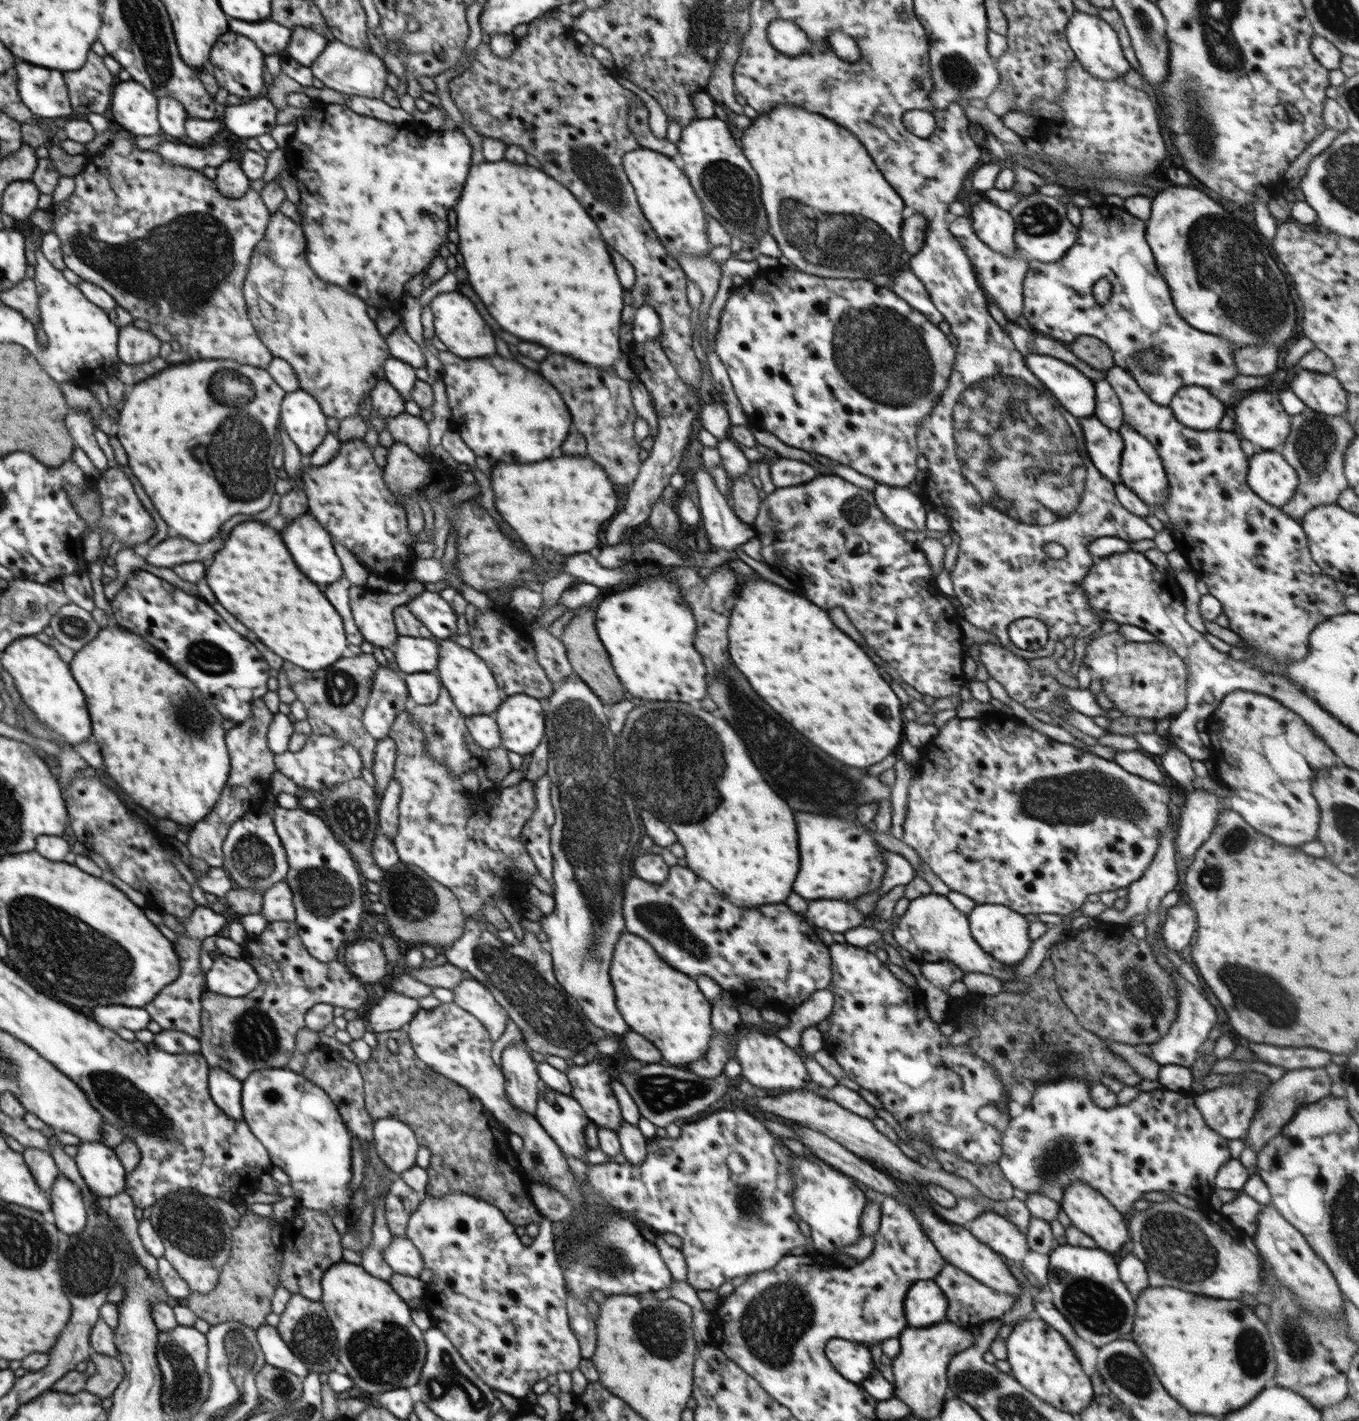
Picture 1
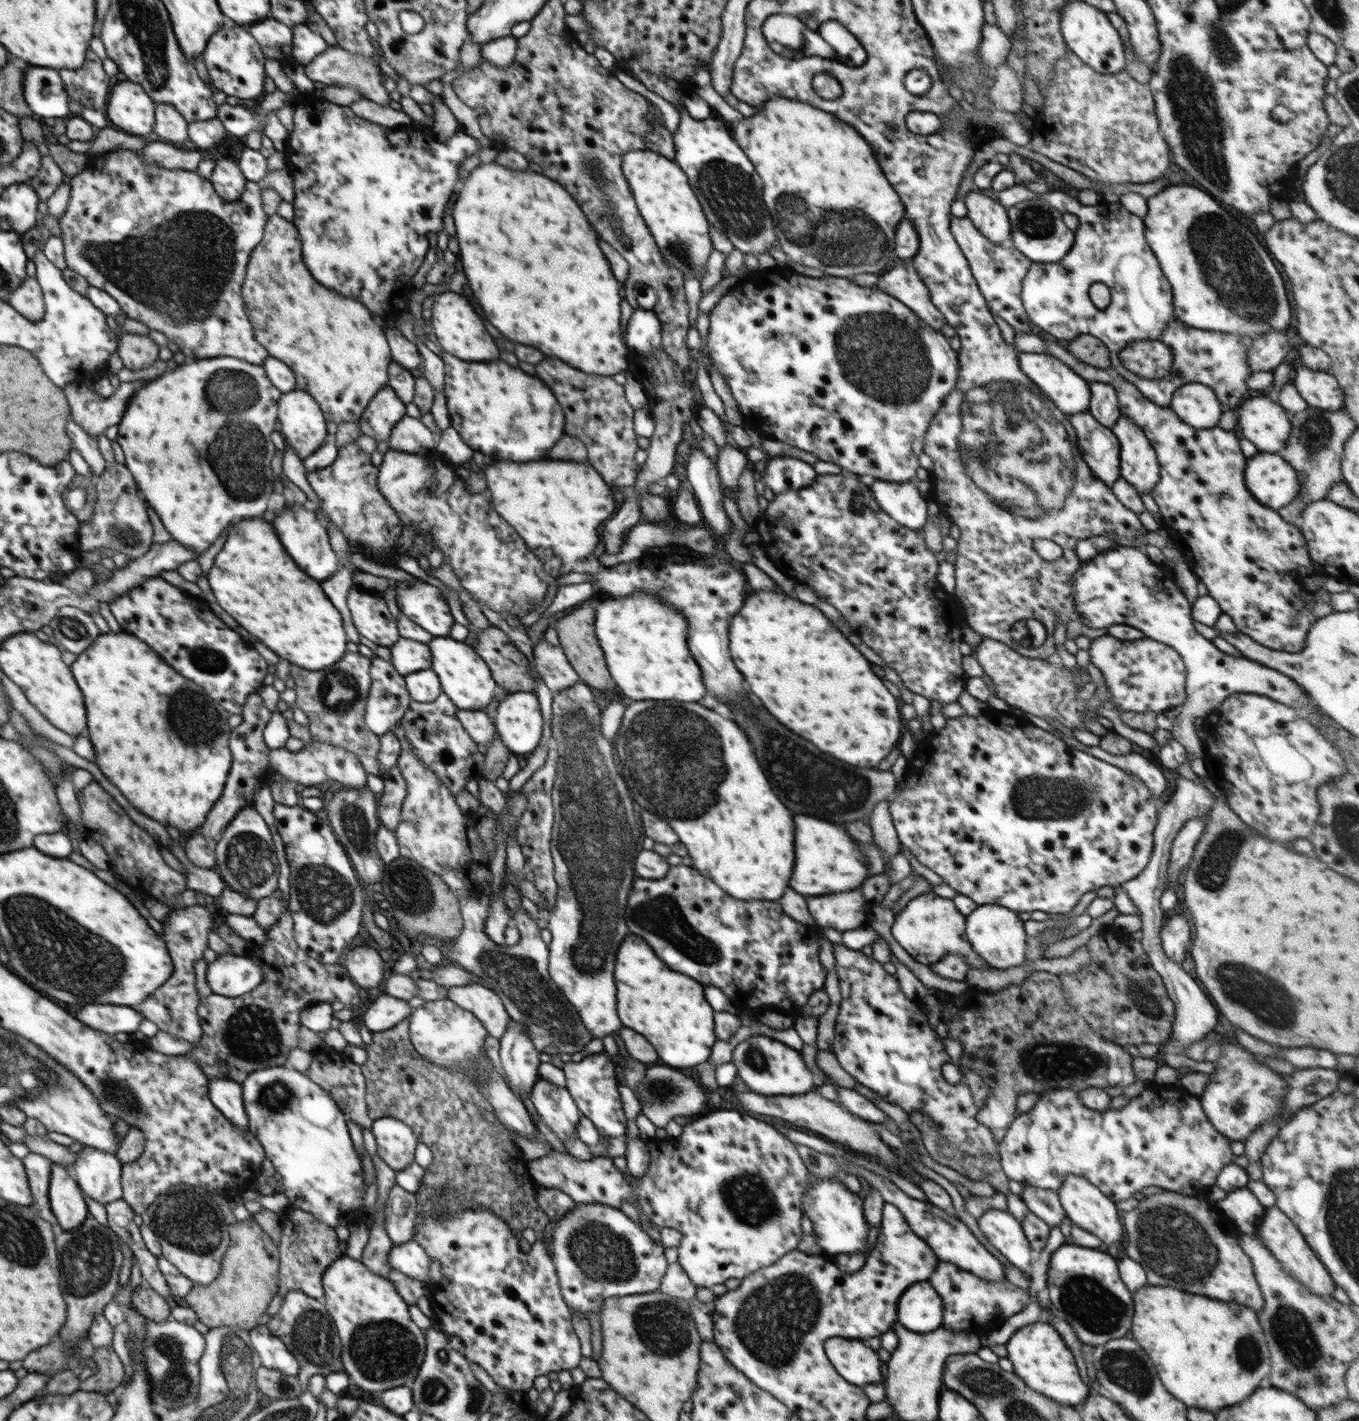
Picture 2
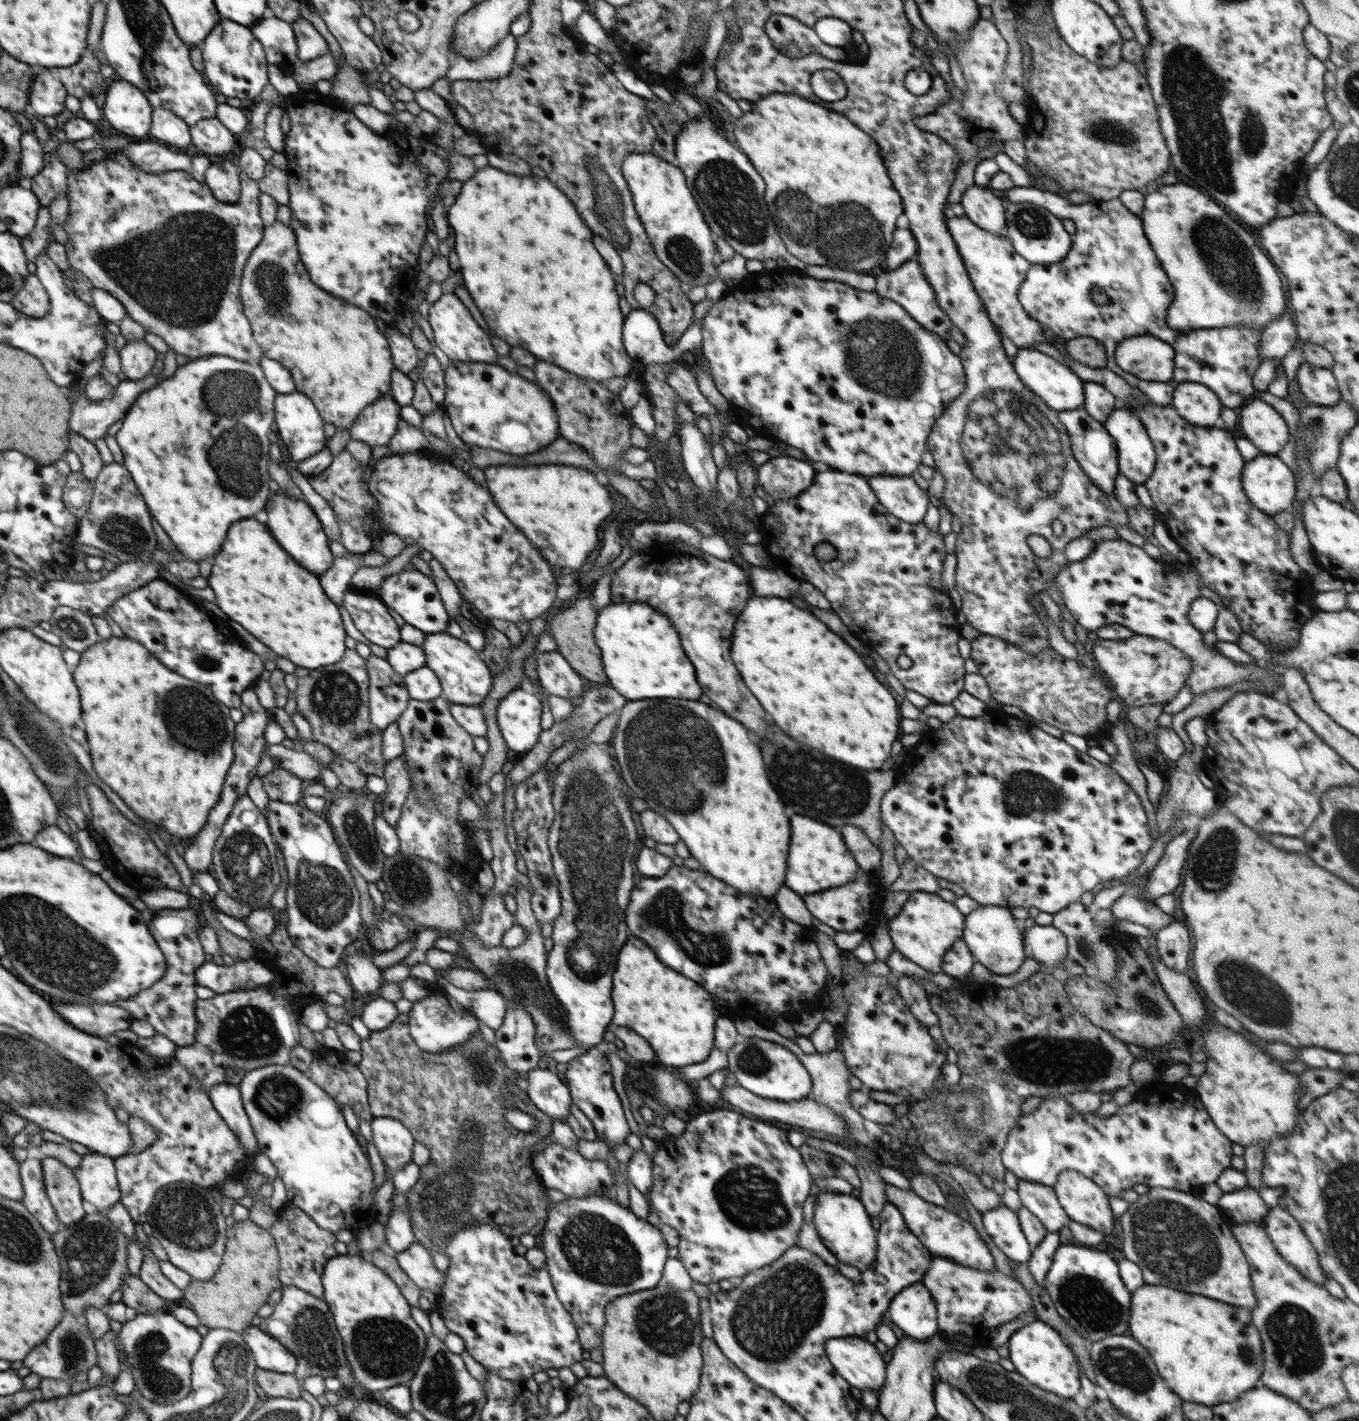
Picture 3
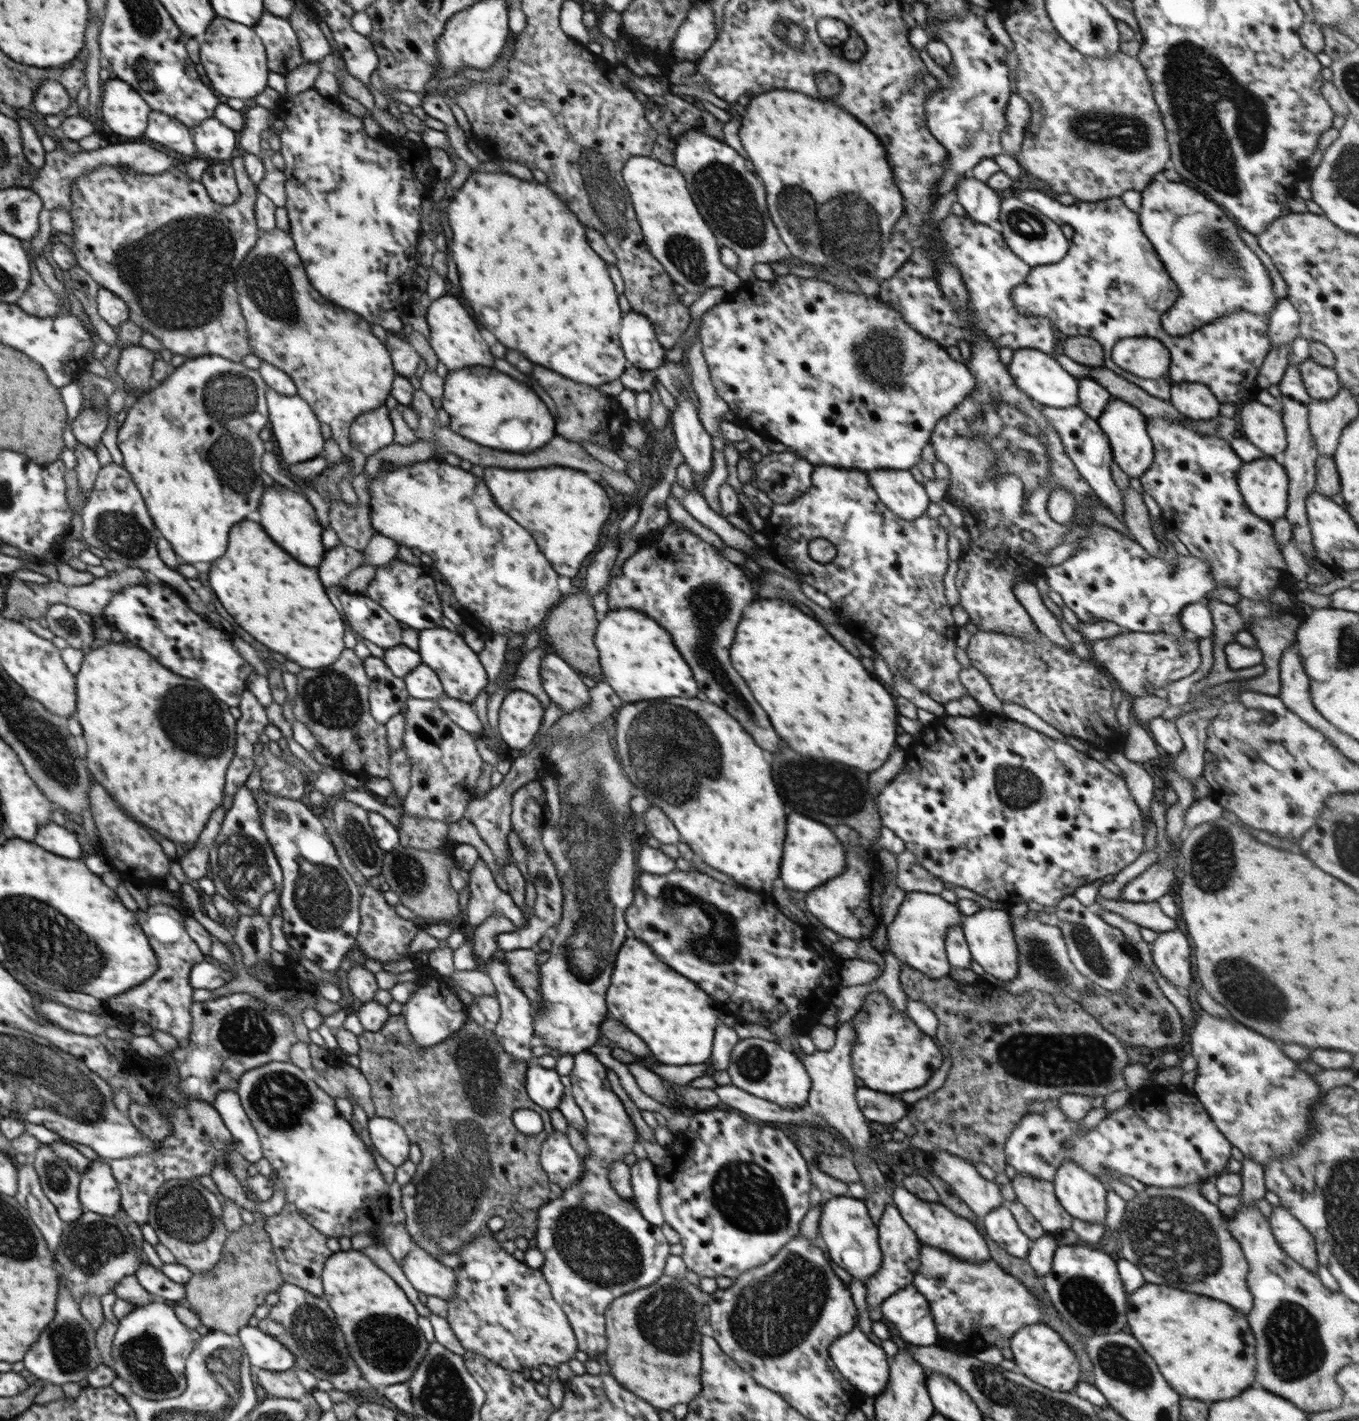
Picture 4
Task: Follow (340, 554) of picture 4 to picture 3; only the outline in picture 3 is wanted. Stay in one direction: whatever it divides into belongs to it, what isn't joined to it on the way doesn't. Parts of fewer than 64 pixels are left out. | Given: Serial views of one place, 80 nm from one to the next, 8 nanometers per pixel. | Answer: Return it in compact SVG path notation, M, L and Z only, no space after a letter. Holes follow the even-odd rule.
M374 550L363 554L335 556L332 566L320 576L320 584L334 604L342 604L344 595L351 591L352 575L362 567L384 566L391 558Z

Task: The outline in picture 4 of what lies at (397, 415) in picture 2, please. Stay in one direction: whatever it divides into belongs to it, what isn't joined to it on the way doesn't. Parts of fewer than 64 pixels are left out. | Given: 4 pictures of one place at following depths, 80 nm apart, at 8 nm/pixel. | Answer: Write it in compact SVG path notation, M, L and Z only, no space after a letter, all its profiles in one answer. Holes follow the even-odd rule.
M384 404L380 405L378 409L372 409L356 417L349 430L350 449L358 449L369 457L371 454L392 443L395 430L389 413L388 408Z

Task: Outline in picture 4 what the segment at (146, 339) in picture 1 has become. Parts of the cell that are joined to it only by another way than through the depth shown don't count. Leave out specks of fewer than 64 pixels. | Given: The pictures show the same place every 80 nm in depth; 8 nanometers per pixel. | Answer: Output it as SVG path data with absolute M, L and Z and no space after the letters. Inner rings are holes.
M139 344L122 349L117 372L122 377L126 390L136 389L142 394L154 386L154 353L155 351Z

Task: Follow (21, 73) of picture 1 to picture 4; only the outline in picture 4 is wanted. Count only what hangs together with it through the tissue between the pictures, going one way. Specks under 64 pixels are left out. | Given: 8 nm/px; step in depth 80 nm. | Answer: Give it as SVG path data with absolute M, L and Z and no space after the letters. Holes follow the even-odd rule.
M46 80L40 86L44 86L44 90L36 90L34 104L31 106L43 116L48 114L60 114L70 106L72 95L68 90L64 90L64 85L56 80ZM70 96L70 98L68 98Z

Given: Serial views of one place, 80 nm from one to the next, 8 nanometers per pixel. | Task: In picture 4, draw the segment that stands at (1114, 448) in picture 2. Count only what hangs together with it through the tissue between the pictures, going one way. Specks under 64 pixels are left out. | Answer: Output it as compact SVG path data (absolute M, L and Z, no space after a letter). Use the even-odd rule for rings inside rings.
M1038 402L1035 405L1058 431L1066 454L1072 459L1072 464L1076 466L1078 473L1086 479L1095 494L1105 502L1106 508L1109 508L1119 520L1122 520L1123 494L1110 474L1110 465L1113 462L1112 447L1098 421L1090 418L1078 405L1066 408L1044 406Z

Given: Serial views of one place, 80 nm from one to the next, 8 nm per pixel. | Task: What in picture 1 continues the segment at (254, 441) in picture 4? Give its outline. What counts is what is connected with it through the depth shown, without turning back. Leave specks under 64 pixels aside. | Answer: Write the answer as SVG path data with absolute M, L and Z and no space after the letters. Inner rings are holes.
M232 360L188 362L190 364L171 364L166 370L130 386L119 410L115 436L126 451L128 466L142 482L164 522L176 532L176 536L202 544L214 538L220 526L232 516L256 514L270 506L274 484L278 480L277 469L272 462L276 454L276 426L286 392L274 382L267 369Z

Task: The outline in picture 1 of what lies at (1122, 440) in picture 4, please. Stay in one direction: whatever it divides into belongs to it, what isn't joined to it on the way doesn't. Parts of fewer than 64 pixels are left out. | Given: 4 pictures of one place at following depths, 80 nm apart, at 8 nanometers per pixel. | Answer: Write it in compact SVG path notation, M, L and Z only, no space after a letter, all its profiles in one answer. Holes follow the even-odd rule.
M1123 423L1118 432L1124 441L1120 466L1121 482L1130 490L1133 490L1148 507L1160 506L1164 508L1165 502L1169 500L1170 487L1158 451L1147 438L1144 438L1142 434L1134 430L1129 424Z

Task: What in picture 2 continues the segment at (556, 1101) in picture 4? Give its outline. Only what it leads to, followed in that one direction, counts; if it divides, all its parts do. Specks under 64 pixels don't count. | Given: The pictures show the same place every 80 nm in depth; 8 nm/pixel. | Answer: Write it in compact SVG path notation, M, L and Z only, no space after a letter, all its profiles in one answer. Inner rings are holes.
M539 1076L530 1098L540 1118L560 1140L577 1138L581 1110L566 1087L556 1086Z

